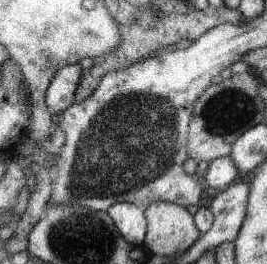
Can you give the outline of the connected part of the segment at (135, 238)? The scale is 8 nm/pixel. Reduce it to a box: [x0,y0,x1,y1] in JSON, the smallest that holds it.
[108,201,150,248]

